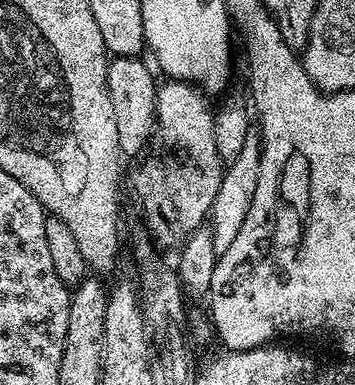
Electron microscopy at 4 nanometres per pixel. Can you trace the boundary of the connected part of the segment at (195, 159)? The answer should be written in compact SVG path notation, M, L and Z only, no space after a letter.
M170 79L165 83L167 85L164 83L158 85L158 119L148 152L141 158L143 161L135 167L134 174L130 177L134 197L138 200L151 231L155 233L153 236L159 242L166 241L169 237L181 238L202 226L210 216L210 208L216 199L216 191L220 191L224 172L224 163L216 151L214 113L206 102L209 100L195 86L187 82Z

